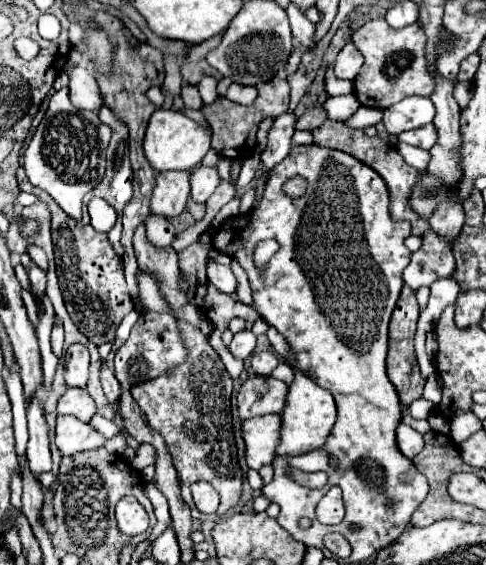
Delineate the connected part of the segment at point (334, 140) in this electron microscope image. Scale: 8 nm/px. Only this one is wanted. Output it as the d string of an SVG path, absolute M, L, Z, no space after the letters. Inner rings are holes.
M325 121L317 129L313 129L311 133L313 133L317 145L345 151L345 153L357 157L361 163L369 165L371 169L375 169L381 175L381 179L385 181L385 185L389 189L389 195L391 195L391 217L401 219L401 221L409 221L411 223L411 235L423 235L429 229L429 223L423 221L423 219L419 219L411 211L409 201L407 201L407 197L411 193L411 187L415 185L415 179L417 179L417 169L411 167L411 165L407 165L403 161L403 157L397 153L395 147L385 147L385 141L381 137L367 137L363 133L363 129L351 129L345 123L337 123L337 121Z

